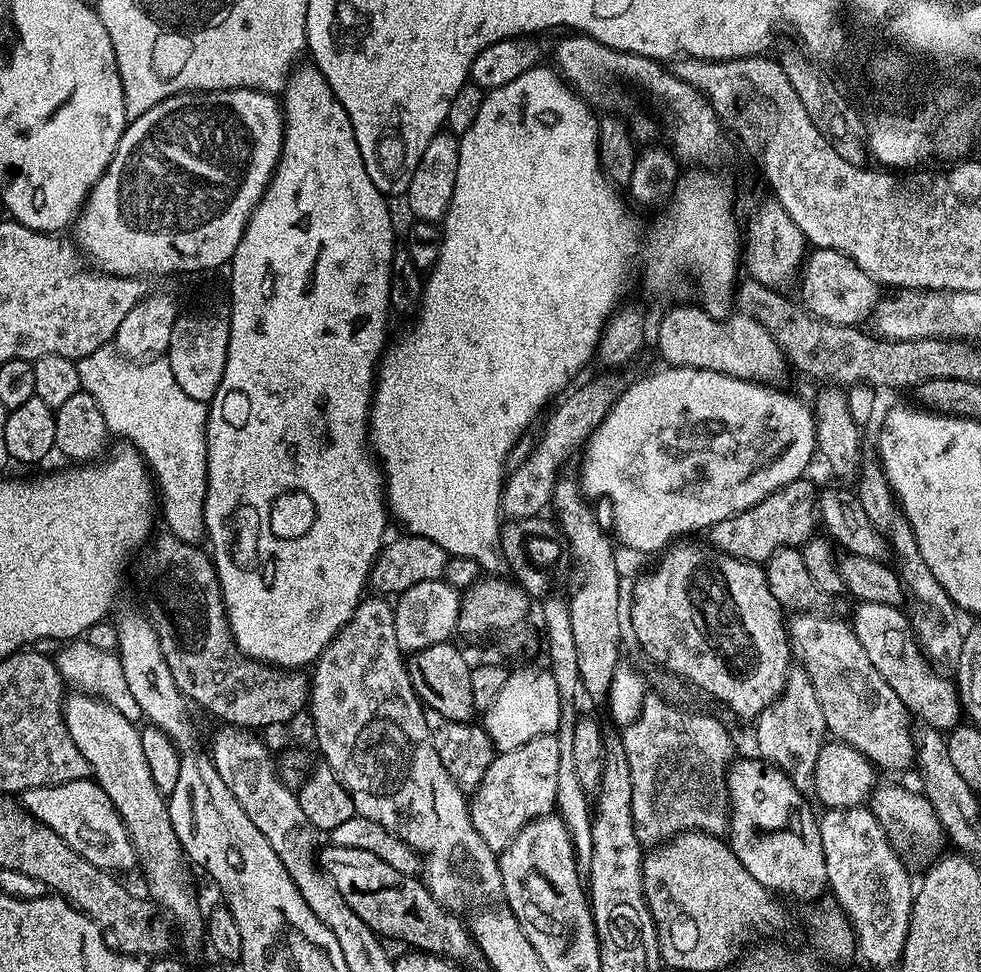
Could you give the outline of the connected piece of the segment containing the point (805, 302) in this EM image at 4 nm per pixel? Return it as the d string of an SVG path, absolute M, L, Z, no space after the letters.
M812 248L802 266L799 284L799 303L813 316L819 316L821 320L831 324L863 325L863 320L875 313L877 304L882 300L881 285L870 278L870 274L866 274L866 270L862 270L849 256L838 250Z

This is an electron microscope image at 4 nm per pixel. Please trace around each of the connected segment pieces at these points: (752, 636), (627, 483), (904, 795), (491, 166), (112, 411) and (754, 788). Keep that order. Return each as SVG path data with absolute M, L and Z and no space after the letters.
M680 542L677 543L675 546L669 547L667 552L664 554L666 555L664 561L661 562L660 565L657 566L656 569L653 570L649 576L644 576L641 578L640 581L636 584L636 589L632 592L632 632L636 635L636 640L640 643L640 648L642 651L645 652L646 655L649 656L650 659L653 660L656 664L661 664L662 667L665 668L668 672L673 672L676 676L681 676L684 680L689 680L690 683L693 684L694 687L697 688L700 692L705 692L708 696L713 696L714 699L717 700L720 704L725 704L726 707L729 708L730 711L733 712L736 716L751 716L751 718L757 718L762 715L767 708L772 707L775 704L776 700L778 699L781 694L784 692L784 687L786 686L786 682L788 681L788 673L790 671L790 665L788 663L791 660L794 660L794 649L790 643L790 637L788 634L788 629L786 627L786 612L785 609L781 608L780 603L778 602L778 598L774 598L774 594L770 592L770 582L768 581L768 573L765 571L763 567L759 563L749 563L747 560L737 560L732 556L728 556L723 554L722 552L716 551L715 548L711 546L703 546L700 544L684 544L688 542Z
M661 367L661 372L652 372L641 380L636 380L628 390L617 395L616 404L606 414L606 418L600 423L595 434L589 440L584 458L584 478L580 480L584 495L589 498L601 496L612 503L612 520L616 523L614 536L628 548L636 552L656 552L667 549L673 542L679 541L687 532L700 532L709 530L716 523L730 519L748 508L755 507L768 495L774 494L787 484L801 479L808 468L808 463L818 452L816 441L816 417L813 409L804 400L791 396L788 392L780 392L779 387L766 384L755 384L752 380L739 380L733 376L727 376L714 370L702 370L701 368L673 368Z
M881 783L871 795L870 811L884 828L889 842L901 857L912 859L916 864L931 865L941 859L940 847L946 844L944 827L938 822L934 806L930 806L928 797L911 792L908 788L899 788L896 784Z
M544 67L526 70L526 74L518 74L514 82L491 89L485 95L482 106L476 110L474 122L459 137L458 178L454 182L454 198L442 221L438 262L423 281L424 302L415 317L416 325L397 340L395 337L384 349L376 373L370 413L370 444L375 459L382 465L389 513L395 519L397 516L411 535L438 542L449 557L470 558L482 566L487 565L491 556L499 557L502 553L500 497L504 494L504 467L508 464L512 447L516 440L523 438L524 431L535 422L536 415L552 399L555 401L561 394L567 393L570 388L568 383L594 360L604 327L617 311L616 303L624 292L628 264L634 263L644 248L644 232L639 222L628 213L623 198L616 193L619 191L600 168L600 120L595 116L597 113L559 71Z
M107 347L99 348L92 356L83 356L82 359L76 361L80 387L83 391L92 395L94 402L98 402L98 410L102 410L102 418L106 418L109 433L113 437L121 436L124 439L121 441L137 448L141 456L144 457L158 489L158 504L162 509L162 520L164 516L165 522L168 523L167 531L171 535L177 536L184 544L199 545L206 536L204 530L204 503L206 502L206 490L208 489L208 404L203 400L190 398L186 394L186 390L182 390L182 386L178 386L178 378L174 378L174 370L170 370L167 359L153 358L147 362L137 362L119 354L108 356L108 351Z
M759 759L740 760L729 767L728 770L728 803L730 805L730 847L732 853L738 858L738 862L742 862L742 866L746 866L746 870L750 870L750 874L754 874L754 878L758 878L758 882L763 888L768 889L773 894L779 894L781 897L793 896L796 900L816 900L820 895L826 892L828 888L828 880L826 874L826 858L823 857L822 834L820 833L820 821L817 813L812 813L812 808L808 805L809 797L805 793L800 792L787 775L780 769L773 767L767 762L761 763Z

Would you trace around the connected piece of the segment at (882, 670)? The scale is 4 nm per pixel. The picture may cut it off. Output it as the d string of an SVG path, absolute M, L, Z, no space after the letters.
M862 602L856 606L852 625L856 637L862 644L863 650L874 662L874 670L886 678L886 686L902 698L913 717L916 716L929 728L937 730L952 730L961 723L962 709L957 685L939 676L931 660L924 655L924 649L916 640L916 631L912 628L911 619L903 616L899 608L874 603Z

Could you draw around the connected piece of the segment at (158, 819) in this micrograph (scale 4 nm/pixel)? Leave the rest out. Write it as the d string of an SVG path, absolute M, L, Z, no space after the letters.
M72 694L65 699L64 721L68 726L70 738L74 738L74 746L82 750L82 758L86 758L86 762L92 768L92 776L96 783L102 786L102 790L106 790L110 802L114 802L126 826L128 837L131 838L136 851L139 867L141 869L144 867L144 876L148 879L147 895L170 917L178 933L179 943L181 940L188 948L198 947L206 936L204 931L206 916L202 908L200 912L196 892L188 881L189 865L186 863L184 848L178 842L178 834L174 834L165 793L160 792L158 786L154 786L154 778L150 778L150 768L146 766L146 754L142 754L141 729L133 721L122 718L122 714L118 714L118 710L114 710L114 706L110 706L105 700L83 694Z

